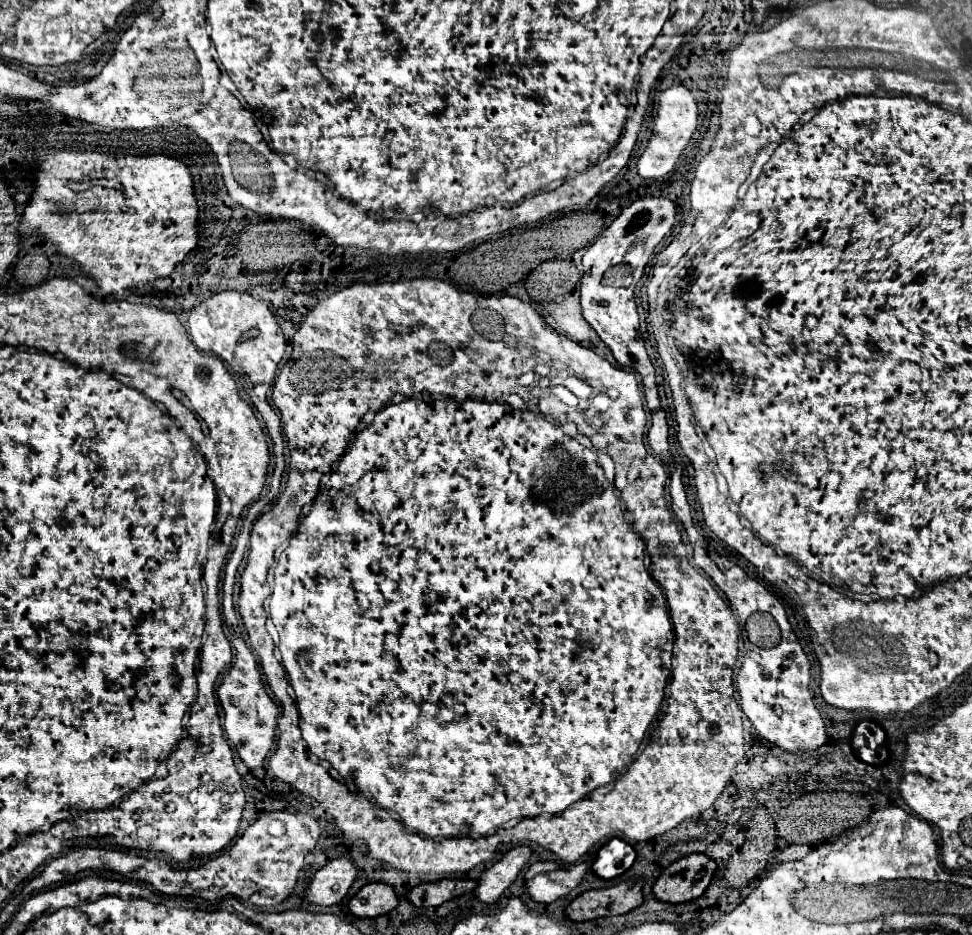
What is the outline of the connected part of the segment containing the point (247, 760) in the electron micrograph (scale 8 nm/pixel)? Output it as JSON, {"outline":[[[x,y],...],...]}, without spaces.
{"outline":[[[245,651],[243,655],[235,655],[235,663],[233,663],[231,671],[225,673],[223,683],[217,689],[217,697],[219,697],[219,703],[225,713],[225,717],[223,717],[225,735],[235,745],[241,761],[251,769],[263,765],[263,761],[269,755],[273,741],[275,741],[279,709],[265,691],[265,685],[261,681],[261,673],[259,673],[259,665],[255,661],[255,655],[251,655],[251,651]]]}

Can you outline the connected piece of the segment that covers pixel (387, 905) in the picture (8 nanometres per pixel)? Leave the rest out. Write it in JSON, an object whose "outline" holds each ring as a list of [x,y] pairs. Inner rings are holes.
{"outline":[[[367,883],[349,901],[349,909],[357,917],[377,917],[393,911],[399,905],[393,885],[389,883]]]}

